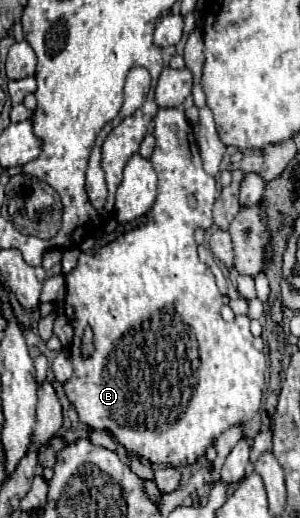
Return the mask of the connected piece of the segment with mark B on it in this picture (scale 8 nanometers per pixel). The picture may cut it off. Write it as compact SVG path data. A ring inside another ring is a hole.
M175 107L175 109L159 109L157 117L155 117L155 131L153 131L157 145L153 151L153 169L157 171L159 177L159 195L157 201L153 205L153 209L147 213L147 223L141 229L133 229L125 235L121 235L119 239L115 239L113 243L105 245L99 249L99 253L87 257L87 253L81 253L77 259L77 267L65 277L67 283L67 295L65 295L65 315L73 327L73 341L71 341L71 361L73 361L73 377L69 381L63 383L63 391L67 395L67 399L75 405L79 419L83 423L87 423L91 429L107 429L123 447L127 453L135 453L141 459L149 461L151 465L191 465L195 463L199 457L205 455L205 451L209 447L213 447L215 439L227 431L233 425L245 425L247 421L253 419L253 415L259 411L261 407L261 399L263 399L263 389L265 389L265 369L267 369L267 359L261 351L257 351L253 347L253 335L249 331L249 317L247 315L237 315L231 323L223 321L221 317L221 305L223 305L223 295L219 293L217 285L215 285L215 277L211 273L211 269L199 261L197 255L197 243L195 243L195 229L209 229L213 225L213 217L211 217L211 209L213 209L213 201L217 199L217 181L215 177L207 175L203 171L201 165L201 157L199 157L199 147L193 135L193 127L189 125L189 121L185 119L183 109ZM187 195L195 195L197 199L197 207L189 207L187 203ZM85 327L93 329L95 335L95 353L89 359L81 357L81 335L85 331Z

